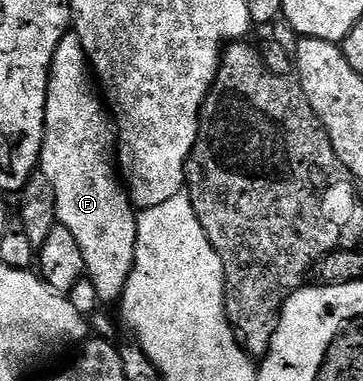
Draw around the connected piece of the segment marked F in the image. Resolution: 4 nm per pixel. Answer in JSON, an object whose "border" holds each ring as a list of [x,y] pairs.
{"border":[[[76,33],[64,35],[59,41],[59,49],[55,49],[53,58],[53,68],[49,70],[49,88],[47,89],[47,105],[45,106],[45,136],[41,146],[41,158],[39,169],[51,181],[55,189],[55,201],[57,202],[57,222],[62,223],[75,236],[75,241],[79,241],[79,249],[83,249],[83,261],[85,262],[85,274],[95,285],[95,293],[99,293],[102,304],[116,304],[120,300],[121,294],[125,291],[125,286],[129,280],[129,274],[135,261],[135,245],[137,244],[137,216],[132,203],[129,202],[129,192],[125,190],[122,180],[118,178],[119,171],[115,166],[115,156],[117,154],[117,128],[113,121],[113,116],[109,113],[109,108],[103,102],[94,80],[91,78],[91,68],[89,60],[85,58],[83,41],[79,41]]]}

